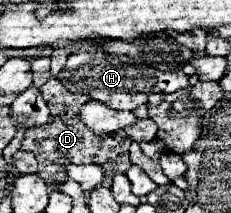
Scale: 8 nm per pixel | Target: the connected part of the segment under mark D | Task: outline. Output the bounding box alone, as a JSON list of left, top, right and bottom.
[22,78,122,188]

